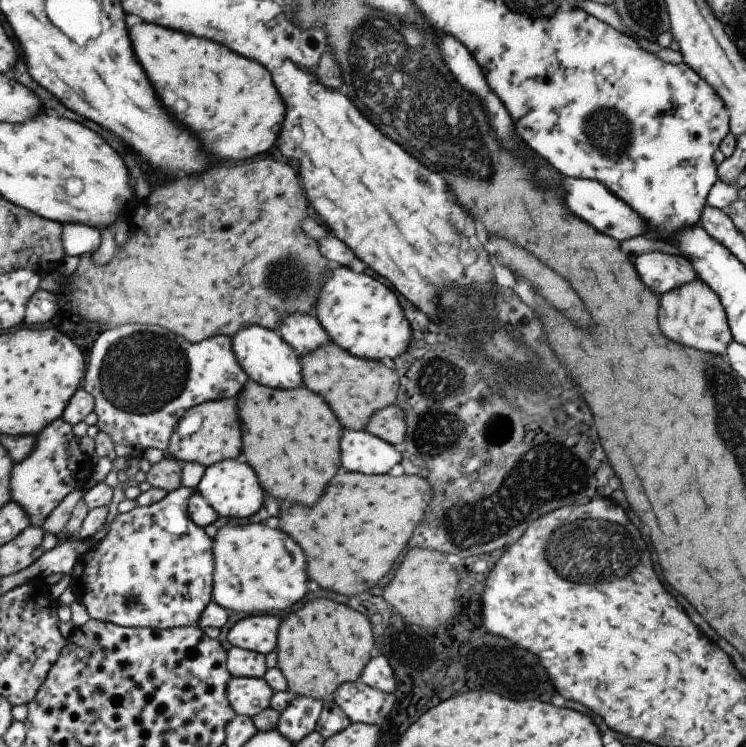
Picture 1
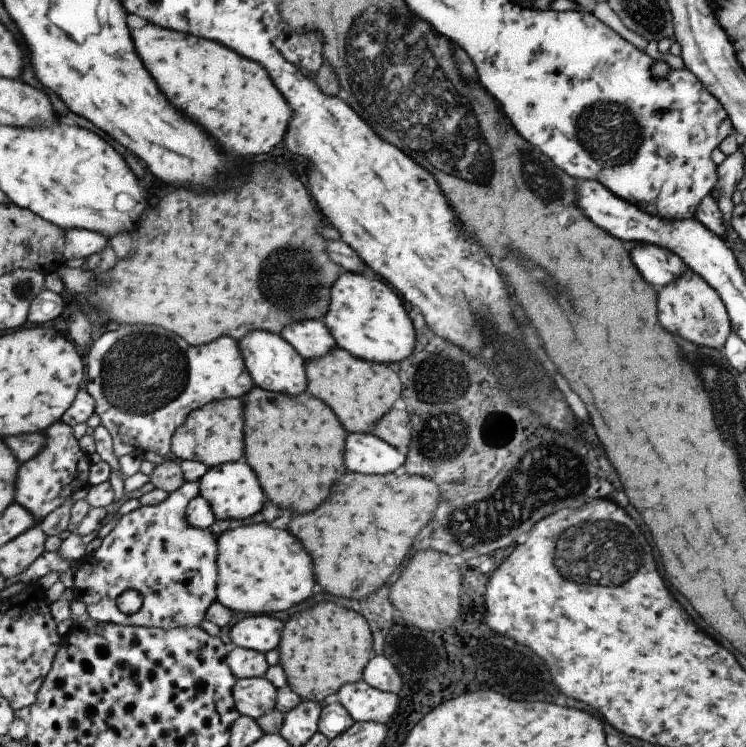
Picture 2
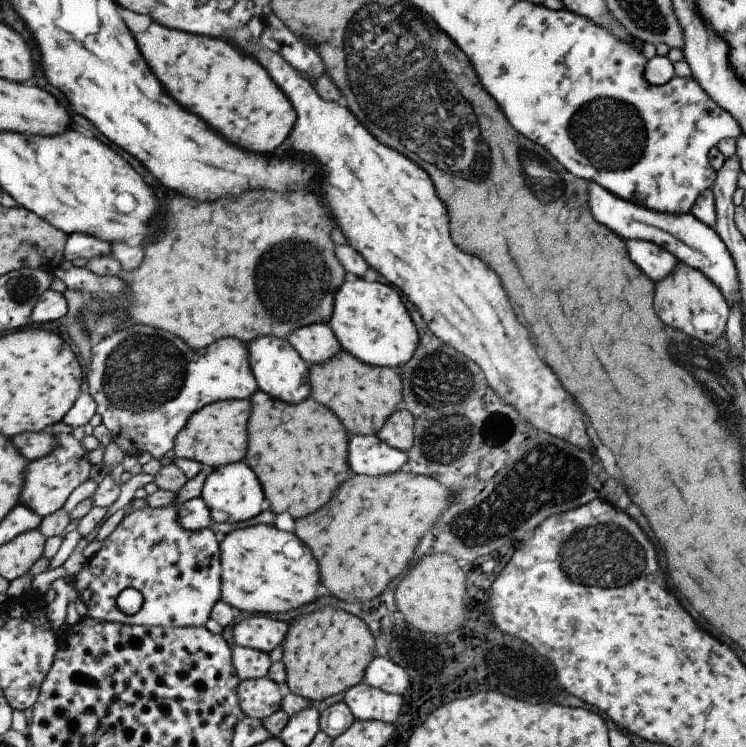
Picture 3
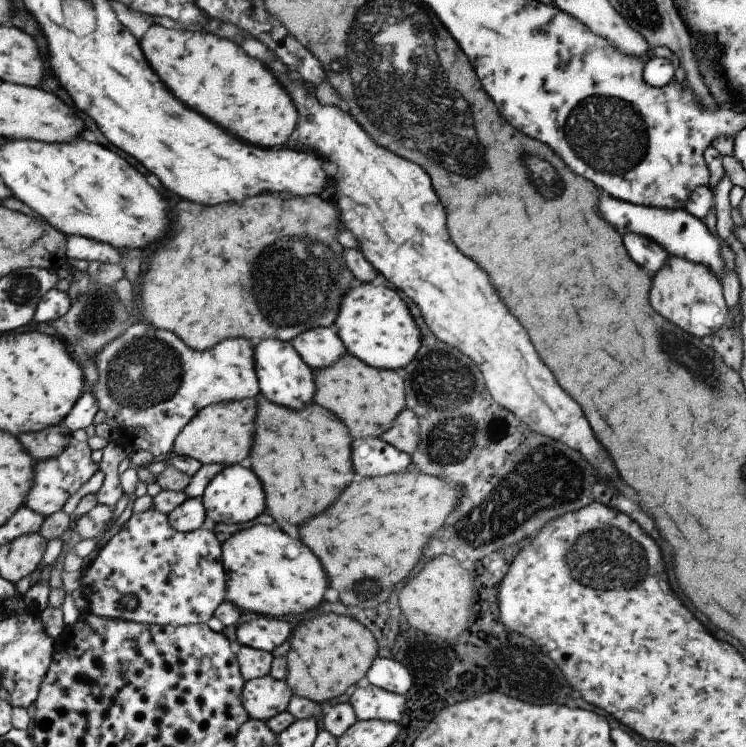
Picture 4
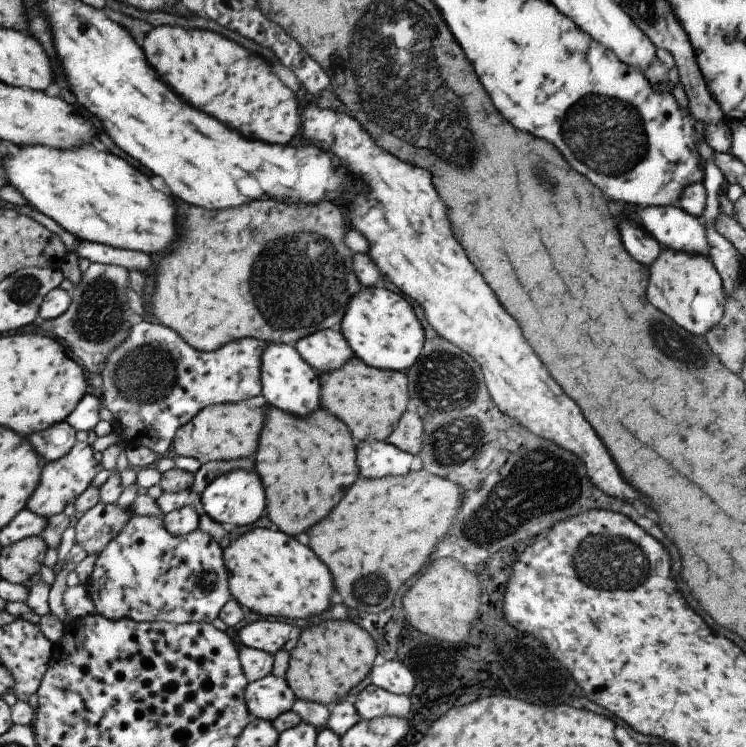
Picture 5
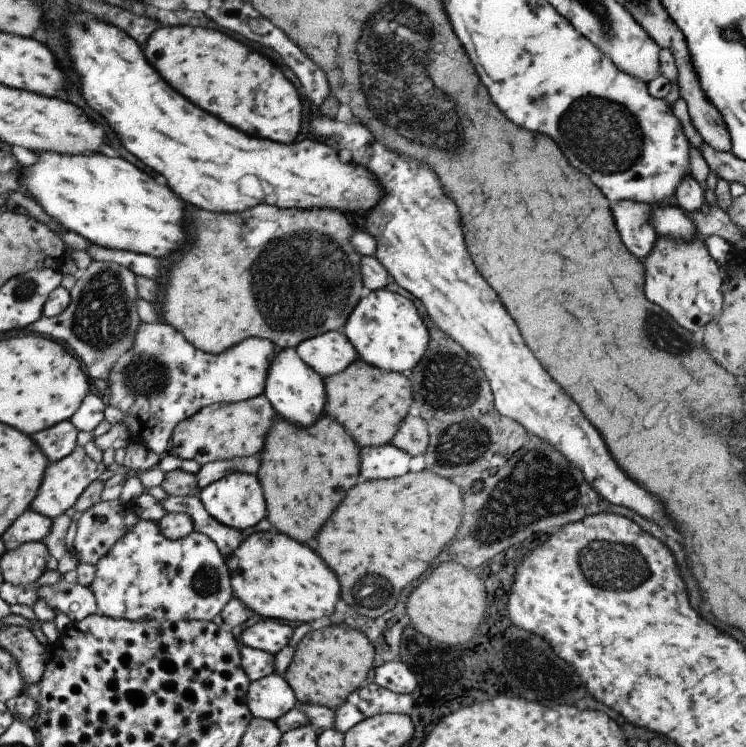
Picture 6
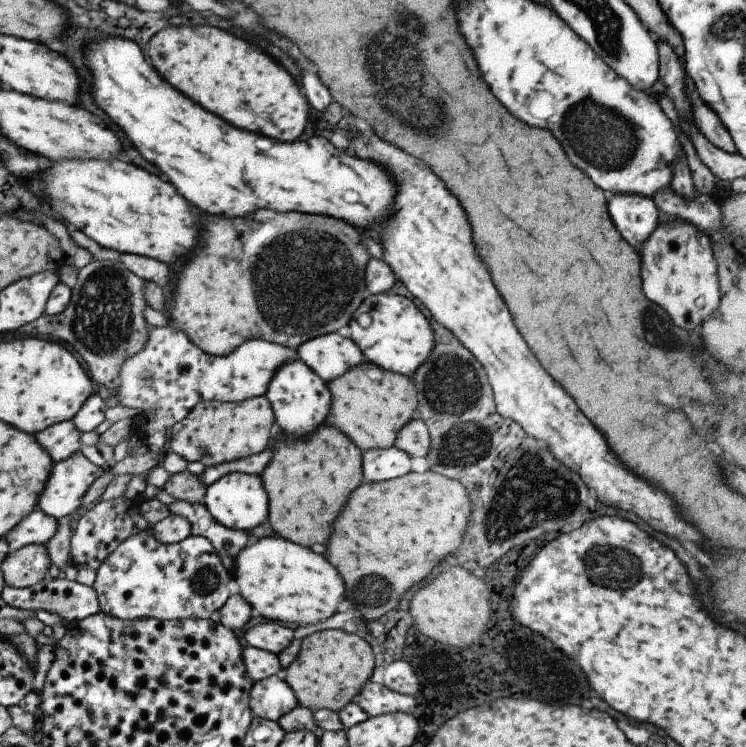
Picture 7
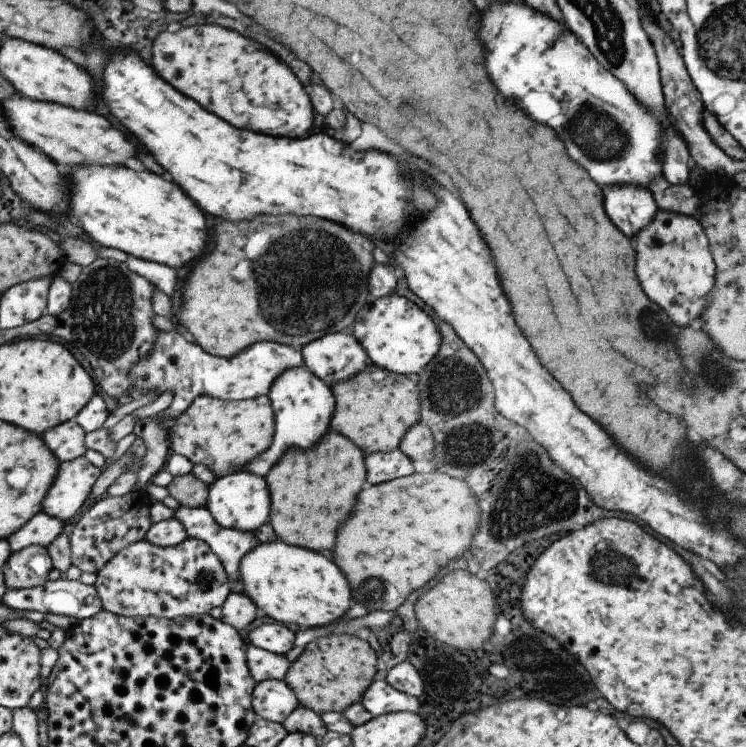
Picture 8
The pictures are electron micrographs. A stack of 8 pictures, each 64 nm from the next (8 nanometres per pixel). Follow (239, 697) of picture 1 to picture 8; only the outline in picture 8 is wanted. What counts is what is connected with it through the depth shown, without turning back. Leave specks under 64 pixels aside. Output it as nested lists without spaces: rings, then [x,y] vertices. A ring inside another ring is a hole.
[[[283,679],[255,683],[251,693],[251,708],[257,717],[274,723],[283,722],[299,702]]]

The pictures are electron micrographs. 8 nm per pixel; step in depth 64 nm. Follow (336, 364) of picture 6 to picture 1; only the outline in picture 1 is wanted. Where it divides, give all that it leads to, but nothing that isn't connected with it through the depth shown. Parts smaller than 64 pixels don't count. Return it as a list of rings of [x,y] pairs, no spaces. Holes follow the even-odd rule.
[[[285,314],[277,324],[278,334],[300,356],[311,354],[330,341],[313,314]]]

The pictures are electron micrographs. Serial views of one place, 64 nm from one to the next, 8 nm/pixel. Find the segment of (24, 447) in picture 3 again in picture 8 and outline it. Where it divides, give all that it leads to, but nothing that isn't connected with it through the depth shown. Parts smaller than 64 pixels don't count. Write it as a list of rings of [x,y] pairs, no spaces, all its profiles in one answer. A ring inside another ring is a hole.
[[[71,419],[46,430],[43,434],[40,434],[40,437],[60,463],[83,457],[83,452],[87,450],[83,446],[84,433],[77,422]]]

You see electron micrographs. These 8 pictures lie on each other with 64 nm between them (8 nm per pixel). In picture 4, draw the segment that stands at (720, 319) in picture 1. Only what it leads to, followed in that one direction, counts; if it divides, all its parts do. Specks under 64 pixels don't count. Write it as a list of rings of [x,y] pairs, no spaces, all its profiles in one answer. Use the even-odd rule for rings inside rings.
[[[668,255],[665,266],[661,266],[650,279],[648,297],[652,309],[685,333],[707,341],[725,322],[728,308],[721,283],[701,263]]]

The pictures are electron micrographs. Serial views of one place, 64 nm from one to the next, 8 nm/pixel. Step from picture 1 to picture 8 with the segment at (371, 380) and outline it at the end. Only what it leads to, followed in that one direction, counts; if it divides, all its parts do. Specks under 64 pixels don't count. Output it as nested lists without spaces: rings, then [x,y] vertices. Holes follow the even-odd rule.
[[[367,366],[355,376],[330,386],[335,400],[329,426],[343,434],[365,455],[395,450],[406,430],[420,421],[419,390],[405,375]]]

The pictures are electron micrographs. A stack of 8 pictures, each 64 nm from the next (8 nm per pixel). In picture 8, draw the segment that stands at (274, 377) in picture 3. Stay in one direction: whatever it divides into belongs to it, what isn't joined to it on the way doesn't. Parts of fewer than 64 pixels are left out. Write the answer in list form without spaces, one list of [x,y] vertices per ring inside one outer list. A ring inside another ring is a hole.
[[[304,366],[289,368],[283,374],[279,374],[266,395],[274,414],[275,434],[273,434],[269,448],[261,456],[256,456],[241,468],[241,470],[261,477],[264,477],[271,470],[273,462],[281,456],[281,452],[285,448],[313,446],[321,438],[321,434],[327,430],[327,424],[329,424],[333,408],[335,408],[335,400],[330,386],[311,374]]]

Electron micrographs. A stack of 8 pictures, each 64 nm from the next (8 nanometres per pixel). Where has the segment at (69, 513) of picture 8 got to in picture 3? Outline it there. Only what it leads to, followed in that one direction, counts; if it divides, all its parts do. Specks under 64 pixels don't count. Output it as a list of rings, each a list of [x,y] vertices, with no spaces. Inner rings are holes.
[[[61,421],[49,427],[50,432],[57,440],[57,446],[47,453],[47,456],[30,460],[25,466],[25,478],[21,486],[19,505],[26,506],[31,512],[43,518],[56,510],[61,509],[69,494],[89,477],[91,467],[88,452],[81,446],[81,442],[71,435],[72,428],[65,426]]]

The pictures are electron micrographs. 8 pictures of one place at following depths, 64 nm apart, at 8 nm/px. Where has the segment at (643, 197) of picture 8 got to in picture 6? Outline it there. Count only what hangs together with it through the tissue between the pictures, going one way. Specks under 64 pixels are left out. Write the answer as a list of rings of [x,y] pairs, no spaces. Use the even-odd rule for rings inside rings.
[[[621,200],[610,204],[609,207],[621,242],[635,258],[642,261],[655,242],[656,234],[649,222],[653,206],[643,202]]]

